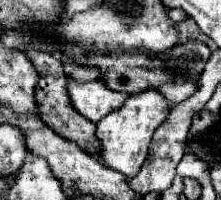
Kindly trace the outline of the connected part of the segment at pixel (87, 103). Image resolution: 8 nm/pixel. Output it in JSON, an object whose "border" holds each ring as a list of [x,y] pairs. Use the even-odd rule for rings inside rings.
{"border":[[[68,77],[66,89],[74,109],[94,123],[98,123],[112,109],[118,109],[128,97],[128,93],[112,91],[110,87],[106,87],[106,83],[100,77],[94,81],[84,81],[84,83]]]}

